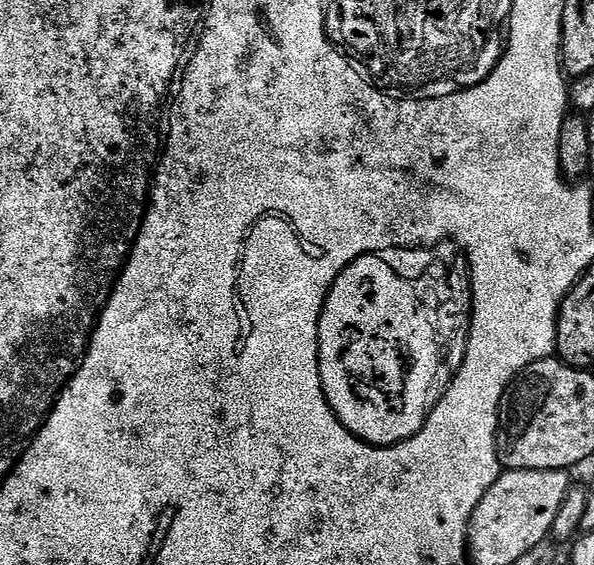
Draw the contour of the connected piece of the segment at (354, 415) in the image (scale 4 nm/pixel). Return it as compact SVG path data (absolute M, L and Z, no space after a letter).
M415 245L413 247L393 247L390 251L379 251L352 259L337 275L332 289L326 293L326 304L318 319L318 364L324 397L330 410L341 421L346 430L371 447L395 447L405 439L412 438L428 421L440 397L454 382L454 375L461 371L466 349L470 342L470 316L472 296L470 293L470 265L467 256L454 245Z

